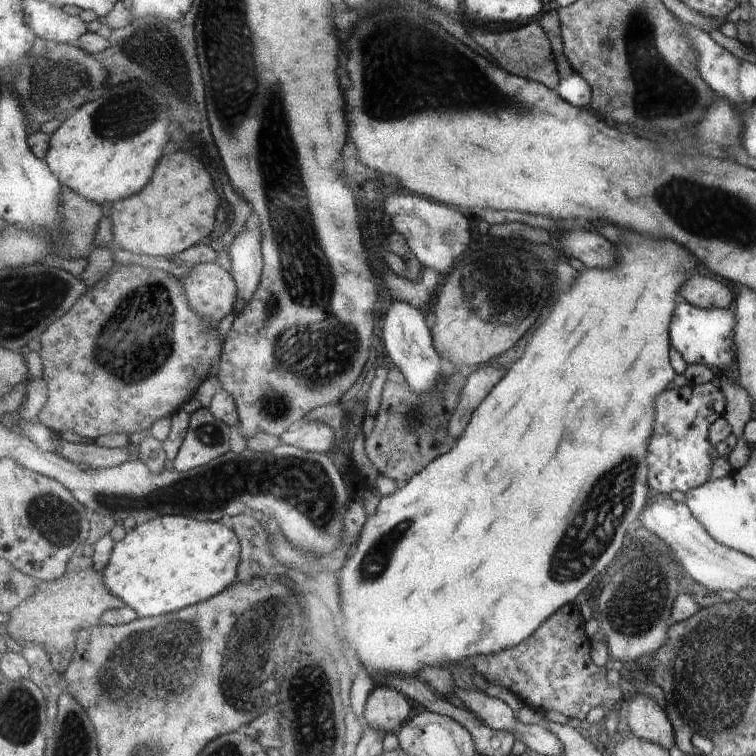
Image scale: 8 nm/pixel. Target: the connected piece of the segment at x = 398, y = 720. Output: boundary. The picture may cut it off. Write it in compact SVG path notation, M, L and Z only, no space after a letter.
M378 686L374 689L367 704L366 718L369 728L398 734L412 718L414 704L405 693L396 688Z

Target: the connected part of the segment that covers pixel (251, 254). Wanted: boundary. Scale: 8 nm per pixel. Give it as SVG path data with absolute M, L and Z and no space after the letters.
M261 228L253 232L244 229L232 246L230 258L233 265L232 273L239 288L239 299L235 306L238 316L252 302L263 279L265 256Z

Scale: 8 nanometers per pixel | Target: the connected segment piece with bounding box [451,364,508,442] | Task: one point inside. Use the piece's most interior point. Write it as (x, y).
(483, 380)

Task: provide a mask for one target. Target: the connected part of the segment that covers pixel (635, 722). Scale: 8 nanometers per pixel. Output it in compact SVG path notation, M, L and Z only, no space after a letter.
M641 693L628 699L627 720L632 735L669 751L675 745L673 726L665 710L652 698Z

